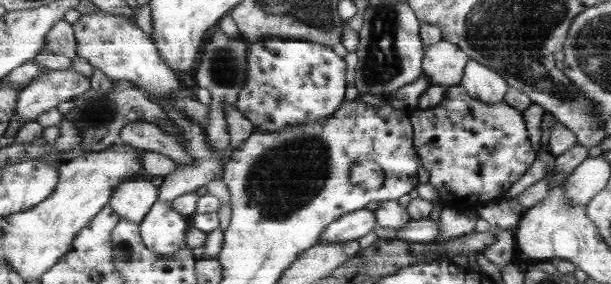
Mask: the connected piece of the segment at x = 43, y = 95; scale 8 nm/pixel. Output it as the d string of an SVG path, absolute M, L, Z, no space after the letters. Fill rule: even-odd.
M71 67L49 69L35 77L20 93L16 109L19 124L25 126L60 103L72 101L91 92L91 79Z

